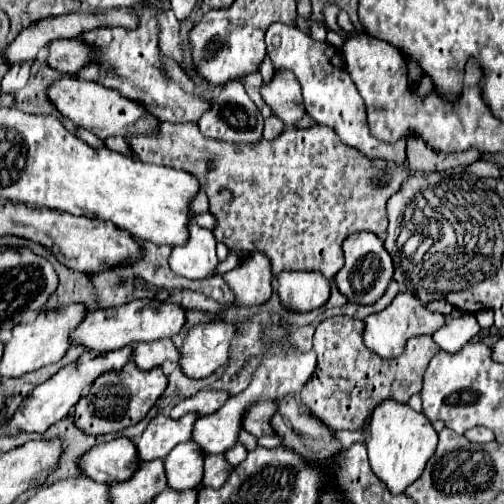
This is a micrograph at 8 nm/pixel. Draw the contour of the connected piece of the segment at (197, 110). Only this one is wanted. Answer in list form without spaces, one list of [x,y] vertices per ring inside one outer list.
[[[152,10],[142,14],[140,26],[136,30],[126,28],[98,28],[92,32],[84,32],[82,38],[98,48],[98,54],[94,58],[92,66],[86,66],[80,70],[80,78],[94,80],[102,86],[120,90],[122,96],[134,98],[136,102],[144,104],[152,114],[156,114],[160,120],[166,122],[198,122],[204,112],[210,110],[210,102],[192,94],[186,94],[170,82],[164,72],[158,58],[158,22],[154,18],[156,14]]]

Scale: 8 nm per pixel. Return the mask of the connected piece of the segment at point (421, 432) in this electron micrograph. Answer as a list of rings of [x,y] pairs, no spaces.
[[[388,398],[382,400],[372,414],[370,438],[366,444],[372,472],[388,486],[392,494],[400,494],[422,474],[426,462],[436,452],[438,432],[424,412],[416,412],[408,404],[400,404]]]

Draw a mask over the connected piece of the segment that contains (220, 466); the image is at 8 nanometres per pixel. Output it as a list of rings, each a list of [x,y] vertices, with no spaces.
[[[210,454],[204,458],[204,480],[202,480],[202,484],[208,488],[220,488],[228,480],[232,470],[234,470],[234,466],[228,464],[224,454],[220,454],[220,456]]]

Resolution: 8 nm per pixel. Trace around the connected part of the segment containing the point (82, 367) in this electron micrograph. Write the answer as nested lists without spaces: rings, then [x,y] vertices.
[[[126,346],[126,348],[120,348],[120,350],[106,352],[106,354],[96,354],[92,358],[88,356],[84,360],[78,360],[72,366],[64,366],[50,380],[46,380],[44,384],[40,384],[36,390],[30,392],[30,396],[24,400],[24,404],[20,404],[20,408],[16,410],[14,418],[8,420],[8,424],[6,424],[8,432],[6,434],[18,434],[22,430],[26,430],[26,432],[44,432],[54,422],[62,420],[76,406],[82,392],[88,386],[92,386],[98,376],[102,376],[106,372],[120,372],[126,366],[126,362],[130,362],[130,360],[132,360],[132,348]]]

